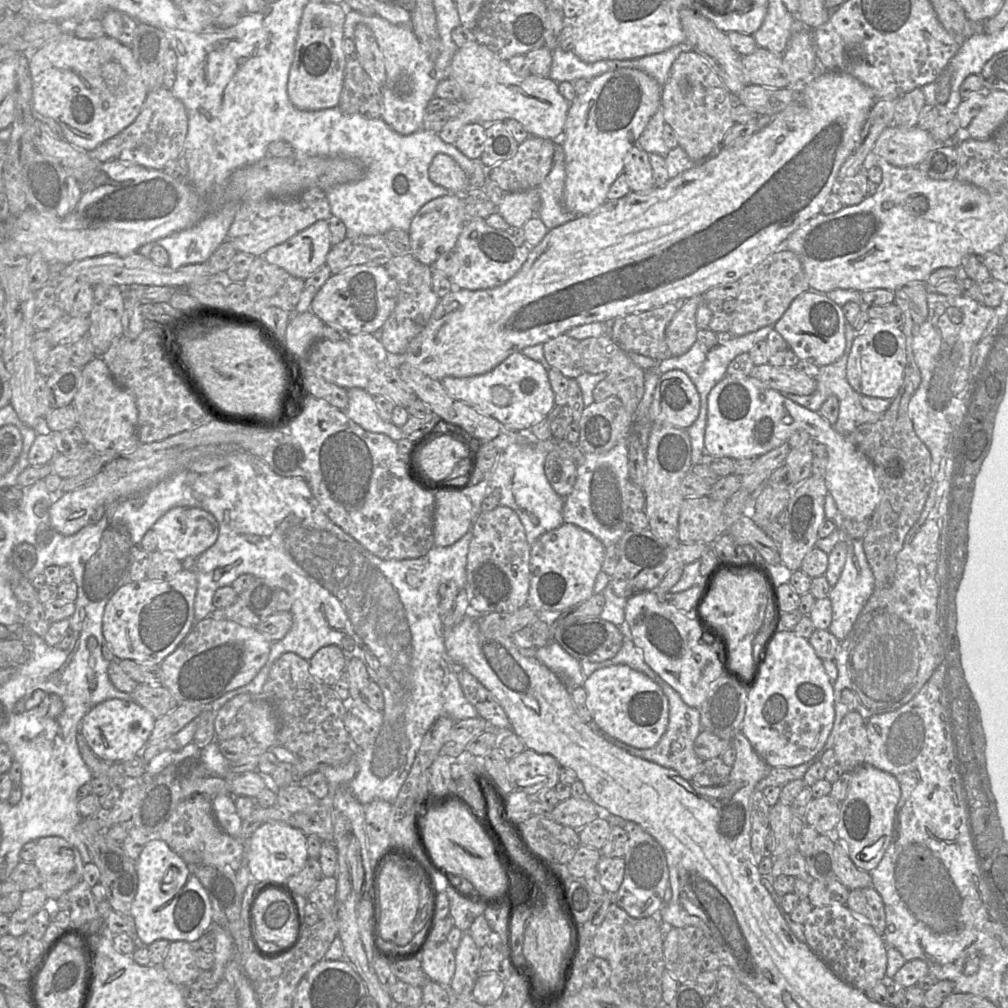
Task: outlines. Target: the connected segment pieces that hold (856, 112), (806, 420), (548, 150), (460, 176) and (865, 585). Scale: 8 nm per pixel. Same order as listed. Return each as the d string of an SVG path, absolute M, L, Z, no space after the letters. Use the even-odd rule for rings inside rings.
M824 70L800 86L799 100L791 103L775 115L769 124L747 139L738 139L732 145L720 147L701 165L682 172L662 187L654 187L647 192L630 192L619 199L607 200L593 212L576 216L550 229L543 240L531 249L521 269L504 284L482 290L453 288L449 294L439 300L425 328L411 340L402 354L395 356L402 356L408 364L434 380L482 375L494 369L510 354L520 352L528 346L544 344L554 337L566 334L575 326L594 322L611 323L619 317L651 310L676 300L686 300L702 295L713 287L739 281L770 254L784 246L785 241L796 229L822 213L828 196L834 192L838 183L839 170L853 152L858 136L878 100L869 87L852 75L840 71Z
M726 375L709 392L704 449L716 457L734 460L757 458L786 443L798 430L806 431L827 448L827 466L824 474L828 494L837 509L847 518L868 520L878 506L881 488L874 464L817 411L809 410L786 398L782 393L760 384L750 376Z
M529 137L520 143L516 154L491 168L488 178L505 193L538 187L554 164L555 141Z
M437 154L428 169L429 179L436 185L448 189L451 194L461 194L469 186L469 177L448 155Z
M844 536L847 546L845 565L840 578L831 588L828 598L832 605L832 621L828 631L842 641L852 629L860 612L875 590L875 580L869 566L861 539L850 539Z

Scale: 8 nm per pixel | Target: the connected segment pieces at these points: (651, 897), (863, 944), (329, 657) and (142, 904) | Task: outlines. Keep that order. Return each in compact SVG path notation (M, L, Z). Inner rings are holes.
M626 821L625 827L622 828L628 834L627 851L623 856L625 862L623 881L613 895L613 903L633 918L657 916L672 897L665 852L660 843L639 824Z
M846 905L814 907L803 924L805 943L842 981L861 991L886 978L887 944L875 929Z
M323 646L309 660L310 673L318 681L332 688L343 676L347 661L338 646Z
M154 839L146 843L139 855L139 858L135 861L135 864L138 875L138 889L131 908L131 918L135 925L136 935L140 938L140 940L146 947L156 940L165 939L169 942L173 941L189 942L194 946L194 953L196 949L201 949L198 946L198 940L213 925L212 907L209 900L209 896L205 888L197 878L197 876L192 872L192 867L190 867L176 852L174 852L168 846L168 844L165 841L161 839Z

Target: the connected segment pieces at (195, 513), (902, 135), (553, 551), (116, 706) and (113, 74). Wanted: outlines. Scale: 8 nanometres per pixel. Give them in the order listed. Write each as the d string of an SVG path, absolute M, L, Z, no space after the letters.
M175 507L167 511L153 525L157 536L157 550L170 554L182 561L186 557L197 558L217 540L219 525L209 512L194 507Z
M890 125L876 140L872 152L898 167L917 167L929 151L941 146L929 131L917 126Z
M570 523L542 534L532 545L530 551L530 586L527 604L540 613L560 613L568 607L590 598L594 592L595 580L602 571L606 548L588 531Z
M109 699L94 707L83 717L79 733L94 754L101 760L123 762L136 755L148 741L154 728L155 718L133 700Z
M63 33L31 52L29 66L32 108L54 120L62 129L64 139L86 152L91 152L132 124L140 114L149 92L131 49L107 36L81 39L71 33Z

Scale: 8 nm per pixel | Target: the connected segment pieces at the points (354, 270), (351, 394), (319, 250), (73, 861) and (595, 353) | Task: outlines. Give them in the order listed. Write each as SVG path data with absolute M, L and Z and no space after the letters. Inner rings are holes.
M358 265L332 274L314 296L309 310L325 325L349 334L378 332L395 308L397 286L385 266Z
M363 389L348 390L348 405L344 411L349 419L366 431L384 434L394 441L404 439L402 428L384 421L377 412L374 396Z
M320 220L270 248L263 258L290 275L305 280L325 265L331 247L328 222Z
M58 836L36 842L34 865L40 875L40 888L49 901L55 901L82 881L84 862L76 847Z
M610 335L582 339L578 343L578 351L584 372L606 374L606 377L593 390L595 402L601 402L608 397L615 396L622 402L625 409L634 415L644 394L646 371L636 365L629 357L629 354Z

